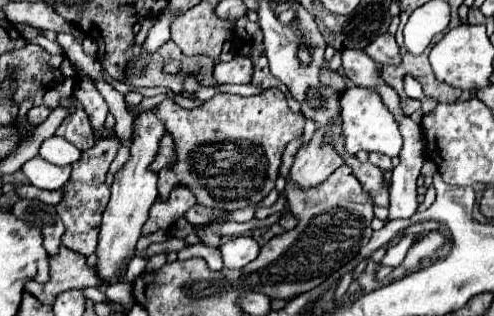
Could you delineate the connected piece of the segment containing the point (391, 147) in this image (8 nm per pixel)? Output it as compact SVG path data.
M352 86L342 92L342 120L344 120L344 136L346 136L346 150L348 154L356 154L360 150L366 152L380 152L390 158L398 156L402 150L402 134L398 130L398 122L394 120L392 112L382 104L378 90Z

